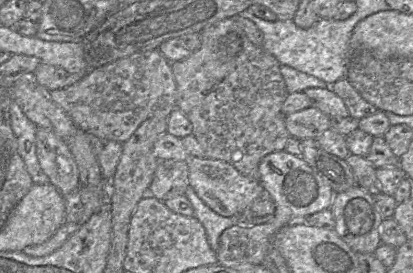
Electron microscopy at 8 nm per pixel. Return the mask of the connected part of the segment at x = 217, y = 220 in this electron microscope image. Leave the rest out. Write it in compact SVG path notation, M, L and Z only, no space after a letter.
M190 186L186 189L185 196L194 208L194 217L201 222L206 230L210 247L216 252L219 246L220 235L225 229L237 222L237 217L219 215L207 206Z

